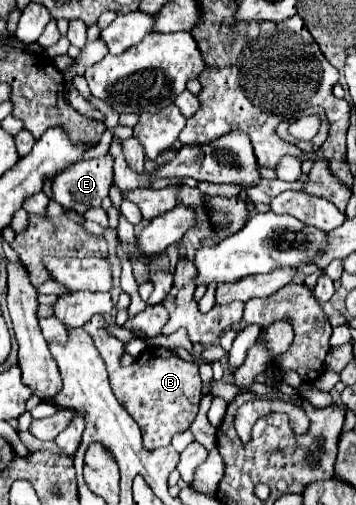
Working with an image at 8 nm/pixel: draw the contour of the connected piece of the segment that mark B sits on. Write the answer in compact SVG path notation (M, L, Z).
M96 314L86 324L84 330L92 336L94 346L98 348L110 376L112 390L120 404L134 416L142 430L142 440L146 450L156 450L160 446L168 446L172 436L176 432L188 430L188 426L198 416L198 402L202 396L202 380L198 374L198 368L194 364L184 362L174 352L160 348L160 346L148 346L132 366L122 366L122 344L118 338L104 332L106 320Z

